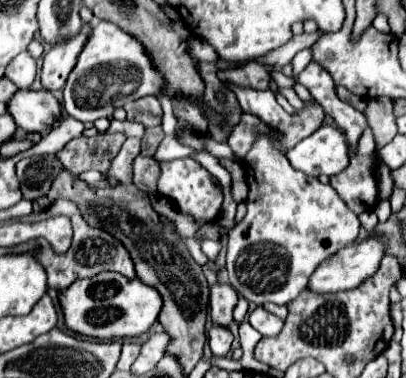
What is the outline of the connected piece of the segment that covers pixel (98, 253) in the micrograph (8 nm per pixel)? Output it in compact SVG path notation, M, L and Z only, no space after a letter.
M58 199L54 201L46 211L42 213L30 213L24 217L24 221L44 221L48 217L54 217L54 215L68 215L70 221L72 221L72 229L74 229L74 237L72 237L72 245L66 253L56 253L50 245L44 245L44 249L40 251L38 259L40 263L46 267L46 273L48 273L48 287L50 289L58 289L58 291L64 291L66 287L70 287L76 279L84 279L84 277L92 277L100 271L118 271L122 275L126 275L128 279L134 279L136 277L136 271L134 271L134 263L130 259L130 253L126 253L126 247L114 239L110 233L102 231L98 233L100 239L92 239L92 229L84 219L82 219L82 213L78 211L78 207L66 199Z

